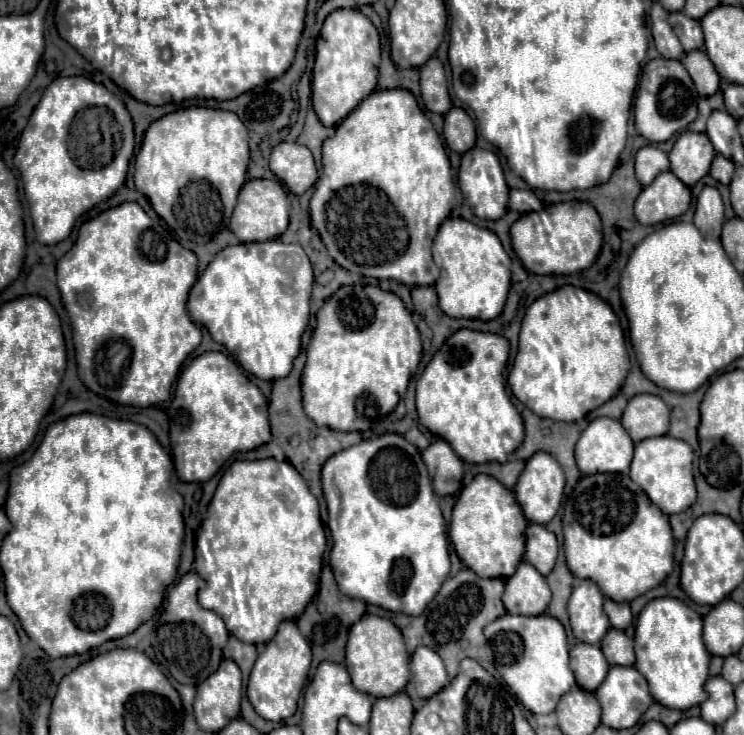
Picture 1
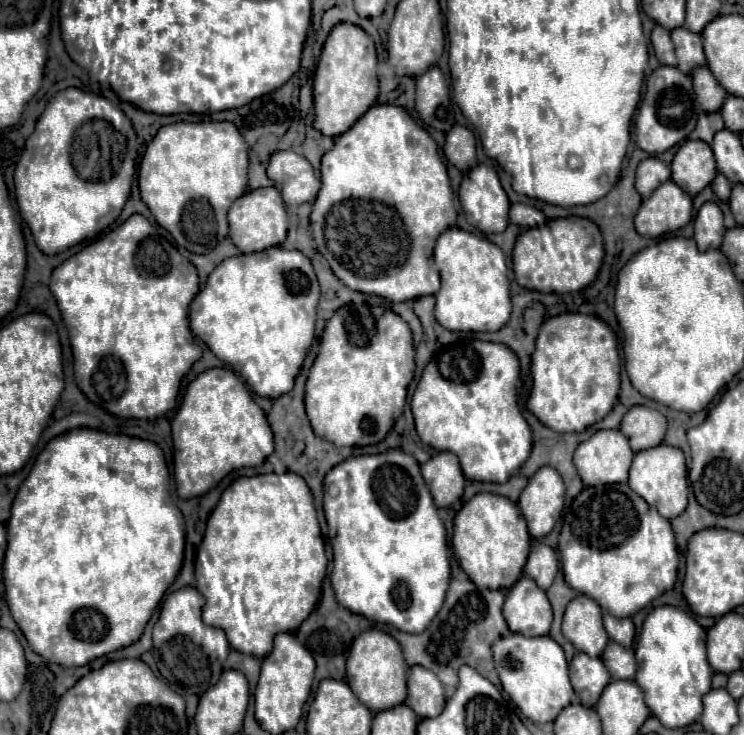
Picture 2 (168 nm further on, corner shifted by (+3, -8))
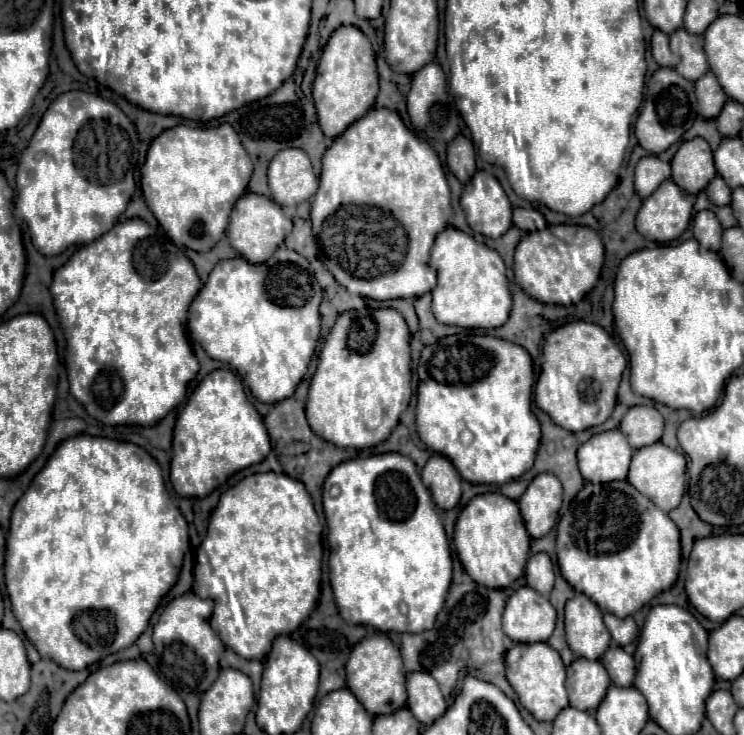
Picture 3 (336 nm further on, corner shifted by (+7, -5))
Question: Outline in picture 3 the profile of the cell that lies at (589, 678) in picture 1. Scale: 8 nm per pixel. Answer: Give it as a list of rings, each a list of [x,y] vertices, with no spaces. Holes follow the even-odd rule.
[[[580,657],[568,667],[566,687],[570,693],[570,705],[596,713],[602,697],[606,697],[606,689],[610,687],[610,677],[600,661]]]

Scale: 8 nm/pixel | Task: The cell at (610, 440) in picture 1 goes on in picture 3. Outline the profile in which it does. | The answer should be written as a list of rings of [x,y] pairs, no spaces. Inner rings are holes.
[[[620,429],[604,431],[590,437],[578,449],[578,469],[590,483],[626,479],[630,465],[630,445]]]

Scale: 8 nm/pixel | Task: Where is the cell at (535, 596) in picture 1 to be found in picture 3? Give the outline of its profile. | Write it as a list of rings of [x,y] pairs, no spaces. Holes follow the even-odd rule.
[[[520,587],[506,603],[502,631],[514,641],[548,641],[556,627],[556,609],[530,587]]]

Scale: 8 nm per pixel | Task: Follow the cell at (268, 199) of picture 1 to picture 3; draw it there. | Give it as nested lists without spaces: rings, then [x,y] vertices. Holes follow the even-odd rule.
[[[246,193],[242,195],[230,215],[230,225],[226,231],[226,237],[230,245],[250,263],[262,263],[272,257],[272,253],[284,243],[286,235],[290,231],[290,221],[282,213],[282,207],[276,205],[270,197],[256,195],[256,193]]]

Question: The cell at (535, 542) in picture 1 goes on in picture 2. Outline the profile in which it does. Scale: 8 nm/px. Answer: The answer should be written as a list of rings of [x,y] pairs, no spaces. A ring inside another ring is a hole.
[[[532,542],[532,550],[524,566],[524,576],[530,576],[542,590],[548,590],[556,572],[558,572],[556,552],[542,542]]]

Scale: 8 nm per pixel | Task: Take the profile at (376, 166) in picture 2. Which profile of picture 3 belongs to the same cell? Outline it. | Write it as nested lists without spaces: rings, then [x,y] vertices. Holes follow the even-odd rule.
[[[370,109],[336,137],[322,157],[320,187],[310,211],[312,231],[320,247],[320,261],[354,295],[388,301],[430,293],[436,285],[436,273],[428,265],[430,249],[436,235],[448,225],[450,215],[450,187],[438,153],[412,133],[396,111]]]

